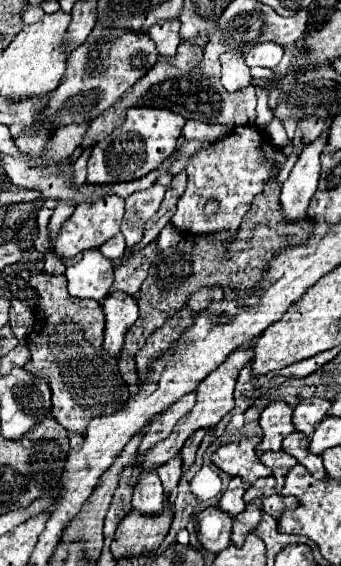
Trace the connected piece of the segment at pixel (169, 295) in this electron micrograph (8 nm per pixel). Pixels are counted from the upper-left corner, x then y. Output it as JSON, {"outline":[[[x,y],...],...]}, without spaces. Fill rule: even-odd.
{"outline":[[[274,173],[272,179],[268,179],[264,191],[254,197],[250,211],[240,223],[238,233],[224,245],[226,235],[214,233],[214,235],[184,235],[182,241],[174,247],[168,247],[160,251],[160,255],[154,259],[146,281],[142,283],[142,289],[138,293],[138,307],[140,307],[140,319],[128,329],[122,351],[118,355],[118,367],[120,375],[128,385],[138,383],[138,373],[136,373],[136,351],[142,347],[142,343],[152,335],[162,323],[178,311],[178,307],[184,307],[188,301],[188,295],[194,293],[198,287],[226,287],[226,285],[236,285],[236,275],[246,275],[246,271],[256,271],[260,263],[268,263],[264,259],[274,257],[278,251],[278,241],[280,235],[286,235],[286,241],[294,241],[294,235],[304,229],[304,219],[298,221],[286,221],[280,205],[280,183],[278,183],[278,173]]]}

